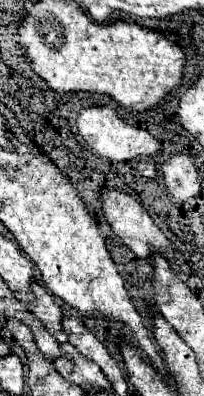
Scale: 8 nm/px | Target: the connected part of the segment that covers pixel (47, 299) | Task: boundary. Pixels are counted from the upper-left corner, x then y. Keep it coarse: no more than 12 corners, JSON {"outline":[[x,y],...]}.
{"outline":[[33,283],[31,313],[59,343],[67,343],[63,309],[43,285]]}

